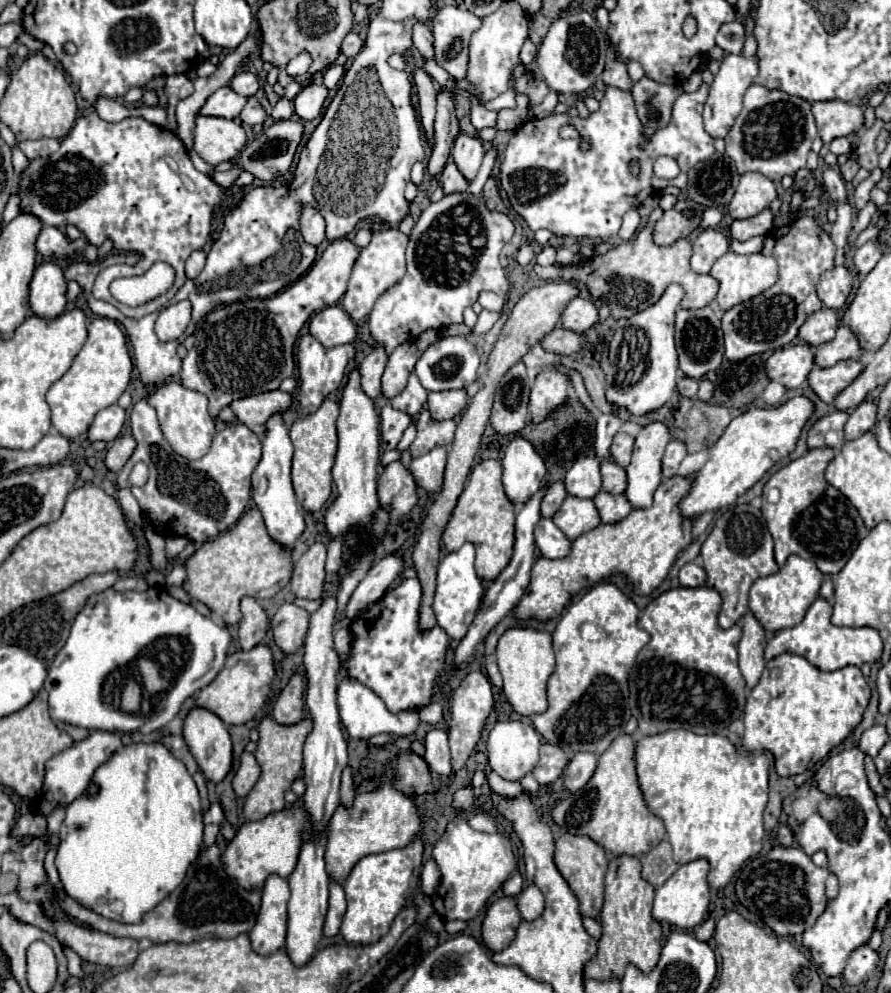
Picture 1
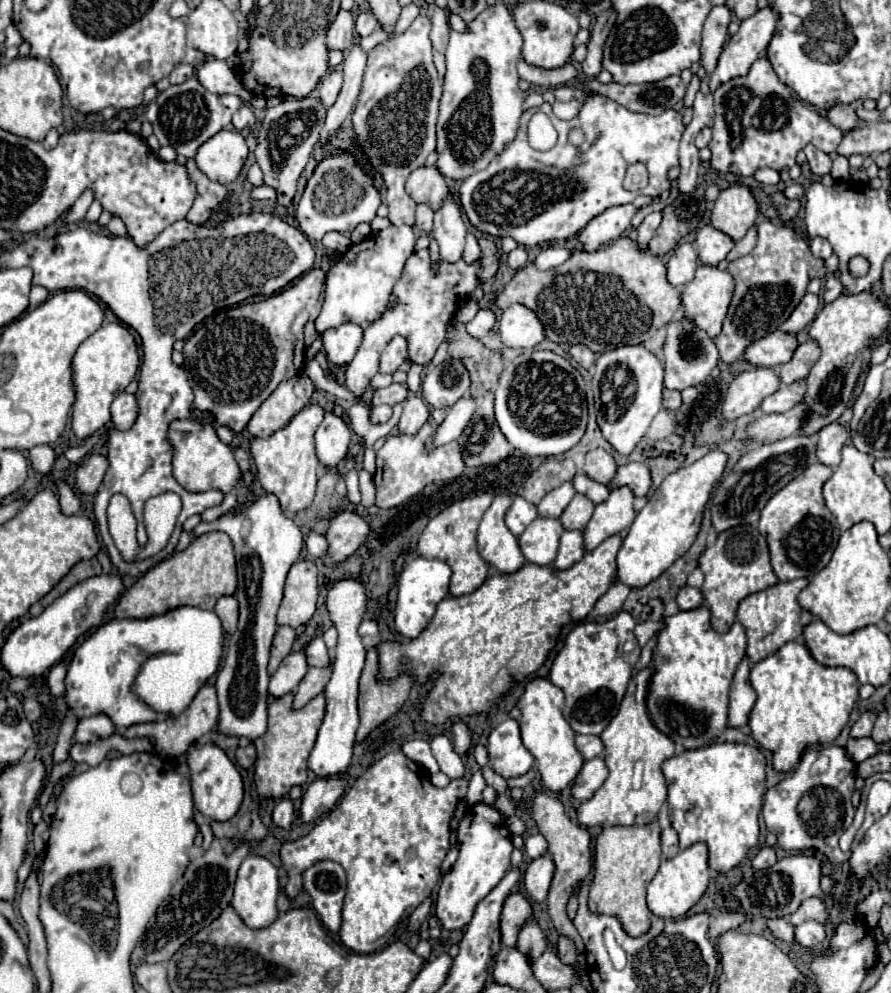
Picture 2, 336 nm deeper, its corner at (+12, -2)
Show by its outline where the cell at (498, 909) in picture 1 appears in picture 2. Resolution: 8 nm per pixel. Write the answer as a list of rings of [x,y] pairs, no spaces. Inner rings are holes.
[[[510,894],[506,898],[506,904],[502,906],[502,916],[500,916],[502,946],[516,946],[518,932],[524,926],[524,922],[530,918],[530,914],[532,914],[530,902],[522,894]]]

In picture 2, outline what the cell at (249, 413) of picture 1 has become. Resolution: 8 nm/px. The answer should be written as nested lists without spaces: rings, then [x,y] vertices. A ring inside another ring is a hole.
[[[300,372],[298,376],[282,382],[250,418],[250,424],[246,426],[250,436],[268,438],[278,428],[286,426],[290,418],[310,402],[312,392],[314,382],[306,372]]]

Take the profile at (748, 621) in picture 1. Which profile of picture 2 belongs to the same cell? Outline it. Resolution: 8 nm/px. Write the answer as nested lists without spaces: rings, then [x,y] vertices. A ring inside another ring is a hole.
[[[744,656],[742,662],[736,668],[732,688],[730,688],[730,712],[728,712],[728,724],[734,728],[740,728],[748,722],[750,710],[756,702],[756,692],[748,680],[750,674],[750,660]]]

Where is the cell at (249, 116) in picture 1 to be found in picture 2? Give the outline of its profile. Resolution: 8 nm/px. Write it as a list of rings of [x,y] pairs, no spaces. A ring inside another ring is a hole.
[[[242,104],[242,108],[238,108],[236,114],[232,116],[232,124],[236,130],[244,130],[244,128],[252,126],[254,122],[256,122],[256,116],[254,116],[250,104]]]

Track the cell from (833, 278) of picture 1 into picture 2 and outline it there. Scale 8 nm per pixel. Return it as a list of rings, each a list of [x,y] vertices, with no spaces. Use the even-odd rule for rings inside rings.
[[[806,294],[802,298],[802,302],[796,306],[796,310],[792,312],[792,316],[782,324],[782,330],[784,332],[790,332],[790,334],[798,334],[802,328],[806,328],[808,324],[812,324],[816,312],[818,312],[818,306],[820,306],[820,298],[818,294]]]

